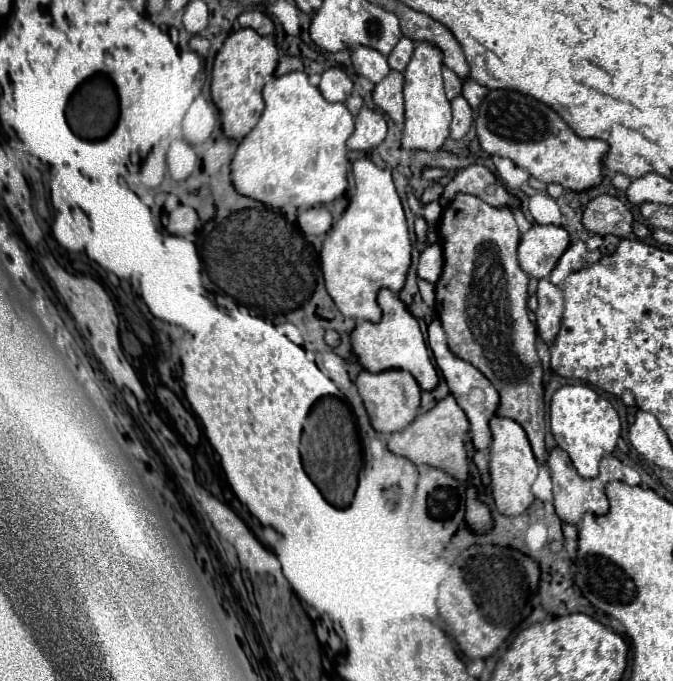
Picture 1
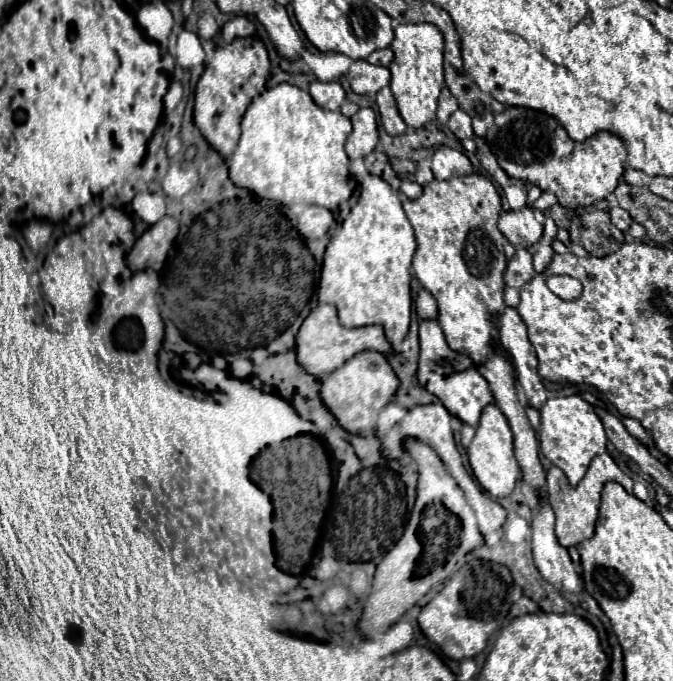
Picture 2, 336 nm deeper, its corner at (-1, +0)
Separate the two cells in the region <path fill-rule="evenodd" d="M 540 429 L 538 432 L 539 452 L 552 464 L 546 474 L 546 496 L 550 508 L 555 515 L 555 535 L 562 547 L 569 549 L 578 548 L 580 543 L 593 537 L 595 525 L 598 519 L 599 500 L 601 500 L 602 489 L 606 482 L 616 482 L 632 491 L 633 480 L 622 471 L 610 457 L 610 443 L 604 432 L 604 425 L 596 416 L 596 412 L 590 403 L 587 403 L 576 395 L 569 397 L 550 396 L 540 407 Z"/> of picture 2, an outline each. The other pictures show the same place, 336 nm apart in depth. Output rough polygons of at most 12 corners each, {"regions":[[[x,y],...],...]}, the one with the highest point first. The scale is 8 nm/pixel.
{"regions":[[[576,395],[540,407],[539,452],[575,488],[610,451],[604,425]],[[610,451],[596,455],[575,488],[547,471],[556,540],[566,550],[593,537],[606,482],[633,480]]]}

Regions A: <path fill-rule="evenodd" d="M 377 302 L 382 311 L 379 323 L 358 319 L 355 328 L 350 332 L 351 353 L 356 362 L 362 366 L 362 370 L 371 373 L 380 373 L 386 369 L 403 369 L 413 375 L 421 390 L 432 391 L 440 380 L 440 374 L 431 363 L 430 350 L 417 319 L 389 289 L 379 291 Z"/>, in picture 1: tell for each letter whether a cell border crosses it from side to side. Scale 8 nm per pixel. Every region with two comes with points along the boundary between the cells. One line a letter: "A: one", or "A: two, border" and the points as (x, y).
A: one

